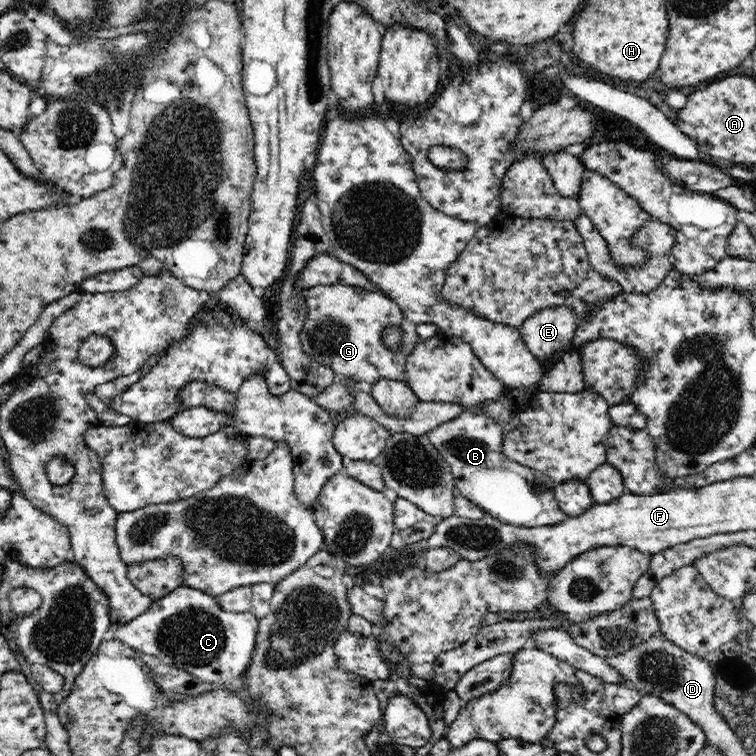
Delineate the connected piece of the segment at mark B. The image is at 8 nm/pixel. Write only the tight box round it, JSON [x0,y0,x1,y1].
[426,410,567,528]

